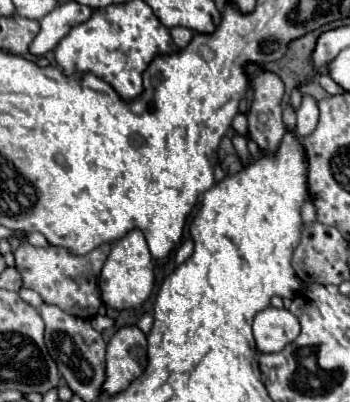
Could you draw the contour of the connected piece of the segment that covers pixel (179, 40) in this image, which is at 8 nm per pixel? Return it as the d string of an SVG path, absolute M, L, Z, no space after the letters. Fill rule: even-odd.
M172 28L170 34L172 34L172 40L174 40L174 44L178 48L184 48L192 40L192 36L194 36L194 32L188 30L188 28Z

